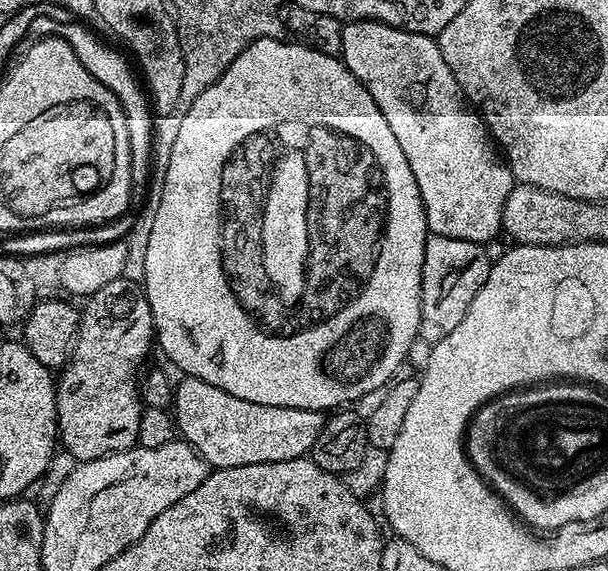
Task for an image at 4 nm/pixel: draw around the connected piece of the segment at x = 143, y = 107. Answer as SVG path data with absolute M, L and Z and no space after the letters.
M115 47L111 53L98 53L96 63L98 63L94 67L96 79L100 79L100 83L104 83L104 87L108 87L108 91L112 91L112 95L116 95L126 116L128 143L130 144L130 180L132 182L130 195L135 202L141 203L146 199L146 190L150 180L150 162L154 148L155 118L152 116L148 93L135 66L131 64L127 54L121 48Z

